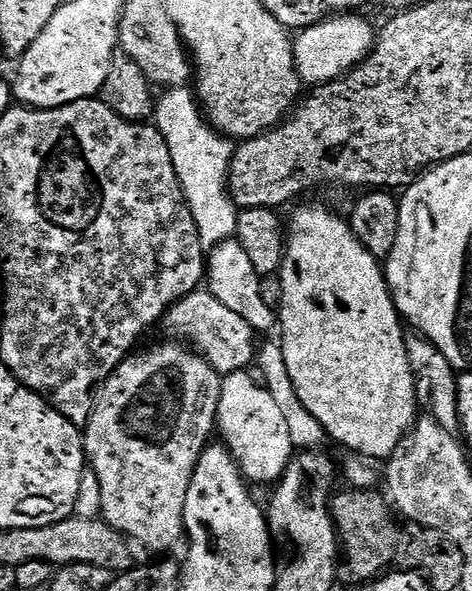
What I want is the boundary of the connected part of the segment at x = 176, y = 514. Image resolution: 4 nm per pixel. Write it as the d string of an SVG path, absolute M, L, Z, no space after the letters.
M168 339L162 345L153 345L145 354L141 351L134 352L121 362L120 367L106 379L97 394L97 406L93 408L91 419L83 426L83 440L85 443L85 456L88 468L99 479L99 489L103 491L103 507L101 517L104 521L129 538L130 542L142 545L157 555L165 555L168 549L173 549L181 541L181 536L186 536L185 508L187 507L187 491L191 487L193 472L198 459L210 444L209 436L217 429L217 412L219 411L219 399L221 398L222 374L215 372L209 360L194 351L188 344L177 339Z

